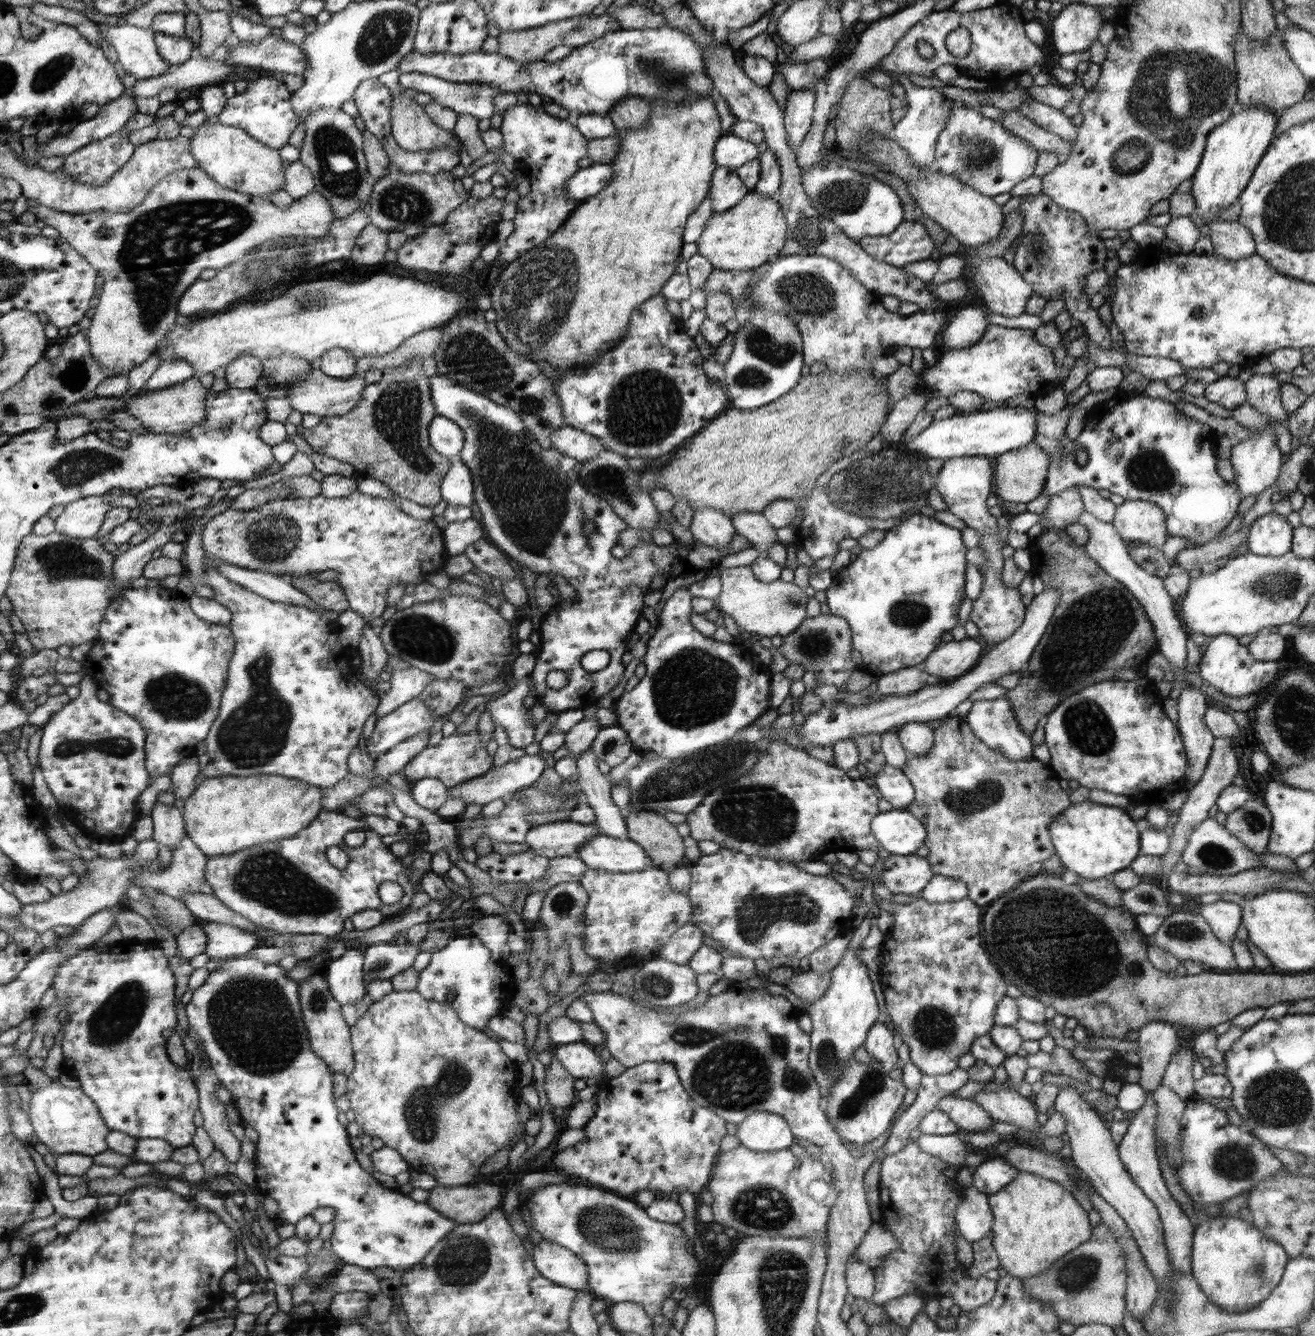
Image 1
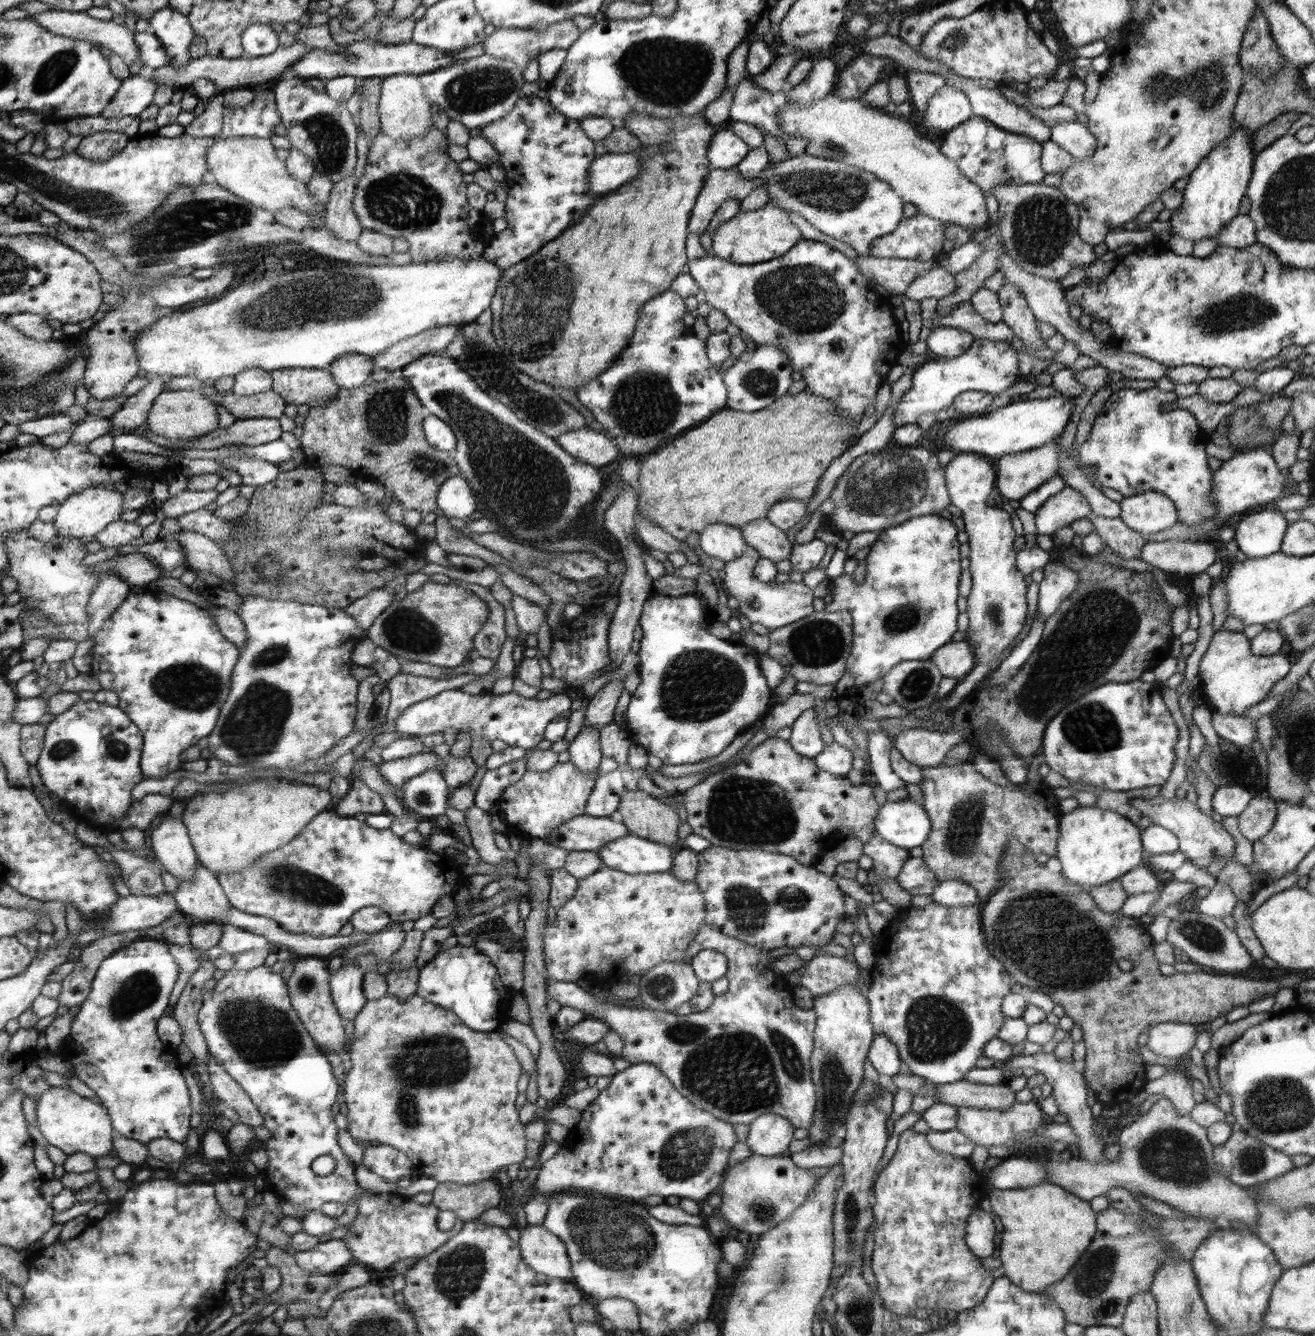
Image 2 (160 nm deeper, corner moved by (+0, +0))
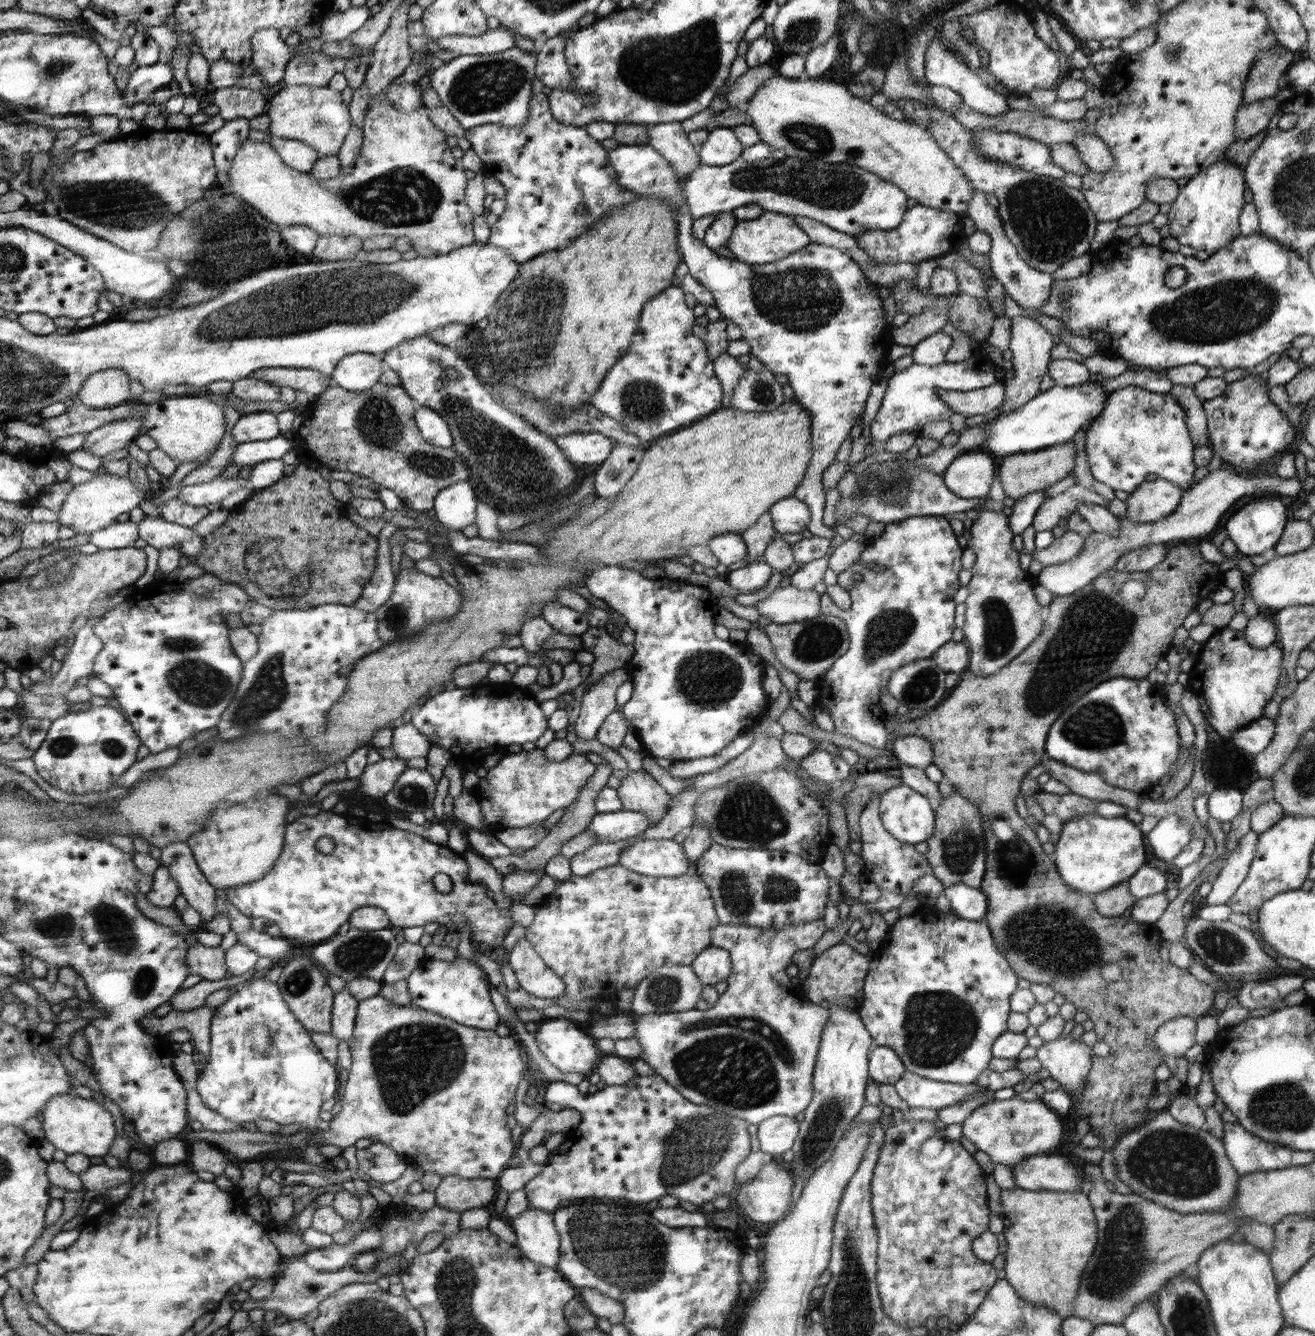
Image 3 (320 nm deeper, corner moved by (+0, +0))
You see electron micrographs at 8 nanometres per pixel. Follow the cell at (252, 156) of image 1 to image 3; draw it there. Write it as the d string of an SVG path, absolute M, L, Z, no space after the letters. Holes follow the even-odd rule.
M384 100L374 105L370 111L365 114L364 118L364 133L363 143L361 144L360 156L352 168L350 174L346 176L336 176L332 180L318 181L310 173L298 172L294 168L290 168L283 161L283 158L275 151L275 147L270 143L264 141L256 141L250 138L247 142L239 148L239 152L235 156L235 160L232 161L232 167L228 171L228 180L231 182L231 194L235 195L242 202L248 202L250 206L254 206L256 210L262 210L262 214L276 222L278 226L295 226L296 224L303 224L312 230L315 230L319 236L336 236L337 234L343 234L344 236L359 236L363 241L366 238L372 238L378 235L395 236L396 238L401 236L407 236L413 244L413 249L423 257L438 256L441 254L448 254L449 252L455 251L460 247L467 247L475 242L474 233L474 213L471 208L468 208L467 195L466 195L466 182L468 178L464 176L464 166L458 158L452 156L450 152L450 146L446 144L446 133L442 130L438 130L436 125L429 119L430 109L427 107L416 108L410 113L400 112L400 108L396 104L392 104L390 100Z

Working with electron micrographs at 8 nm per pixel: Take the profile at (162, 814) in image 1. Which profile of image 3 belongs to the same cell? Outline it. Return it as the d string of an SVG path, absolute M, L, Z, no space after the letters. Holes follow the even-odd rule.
M186 841L173 842L160 850L160 863L170 871L172 878L179 884L180 894L186 898L188 904L201 914L199 928L204 929L217 914L218 891L198 868Z

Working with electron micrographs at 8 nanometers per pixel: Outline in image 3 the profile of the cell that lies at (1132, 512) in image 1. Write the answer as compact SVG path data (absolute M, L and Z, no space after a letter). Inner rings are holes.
M1158 477L1138 485L1126 500L1125 517L1132 522L1156 522L1176 511L1183 490L1171 480Z

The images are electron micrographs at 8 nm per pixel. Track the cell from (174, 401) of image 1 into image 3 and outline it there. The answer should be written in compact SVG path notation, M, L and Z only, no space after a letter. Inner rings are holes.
M164 396L160 402L149 404L144 422L144 426L148 428L145 434L151 436L157 442L157 447L163 450L170 458L177 460L179 463L192 462L200 458L200 456L210 454L226 436L224 415L222 407L220 408L220 406L210 402L204 396Z

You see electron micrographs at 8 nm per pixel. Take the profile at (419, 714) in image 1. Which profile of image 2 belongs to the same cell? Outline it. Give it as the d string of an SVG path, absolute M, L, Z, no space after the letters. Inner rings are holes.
M463 689L444 690L434 698L427 698L409 706L392 722L401 735L408 735L411 739L422 739L426 735L442 732L450 736L458 730L467 728L472 739L503 740L507 746L534 749L538 742L544 740L544 728L554 720L558 714L574 708L576 704L567 694L554 694L549 698L538 700L522 698L515 691L504 694L493 692L483 695L473 695Z

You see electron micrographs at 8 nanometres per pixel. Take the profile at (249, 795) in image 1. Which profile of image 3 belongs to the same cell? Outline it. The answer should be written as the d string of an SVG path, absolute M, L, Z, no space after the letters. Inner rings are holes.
M277 793L268 796L264 802L252 802L252 804L248 804L247 801L247 804L235 804L228 808L217 808L217 810L213 810L207 826L186 840L193 852L193 857L197 862L198 868L205 874L206 880L217 891L224 892L228 888L255 882L264 878L272 870L286 844L286 828L288 823L286 823L285 818L292 803L298 806L305 805L300 799L290 801Z

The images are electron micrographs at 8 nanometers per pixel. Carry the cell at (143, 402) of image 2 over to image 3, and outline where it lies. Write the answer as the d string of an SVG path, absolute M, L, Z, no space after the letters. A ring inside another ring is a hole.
M139 414L130 418L123 418L116 422L110 422L89 432L86 435L81 449L87 450L98 458L118 452L138 436L138 429L144 426L144 419L139 418Z

